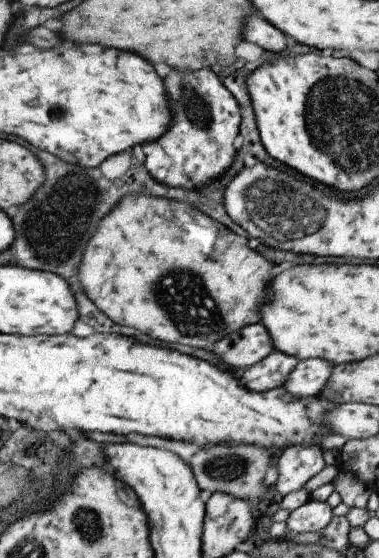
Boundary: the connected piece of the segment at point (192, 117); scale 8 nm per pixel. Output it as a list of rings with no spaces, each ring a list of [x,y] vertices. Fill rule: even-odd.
[[[170,68],[162,78],[162,84],[170,121],[166,131],[158,139],[140,145],[144,153],[144,167],[155,182],[168,187],[188,190],[206,185],[221,176],[233,162],[241,122],[238,104],[209,68],[195,71],[175,71]]]

